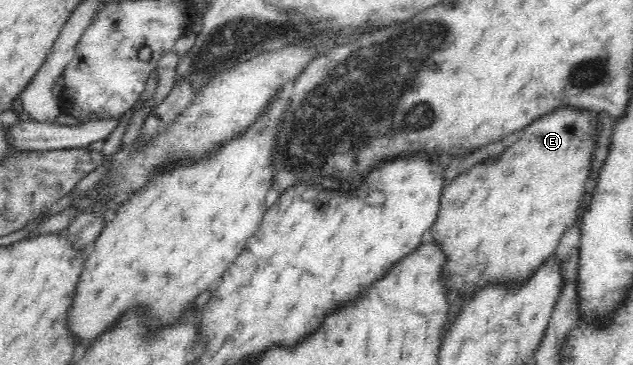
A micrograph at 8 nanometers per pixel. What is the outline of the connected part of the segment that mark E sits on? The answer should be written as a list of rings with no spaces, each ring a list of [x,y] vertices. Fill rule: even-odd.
[[[560,105],[521,129],[518,140],[505,146],[497,157],[473,164],[467,171],[447,180],[440,196],[436,222],[426,237],[440,242],[438,245],[446,253],[446,280],[450,290],[461,290],[469,297],[488,282],[521,283],[555,254],[564,232],[570,226],[576,226],[583,214],[582,202],[590,184],[600,124],[598,115],[592,116],[588,109]]]

